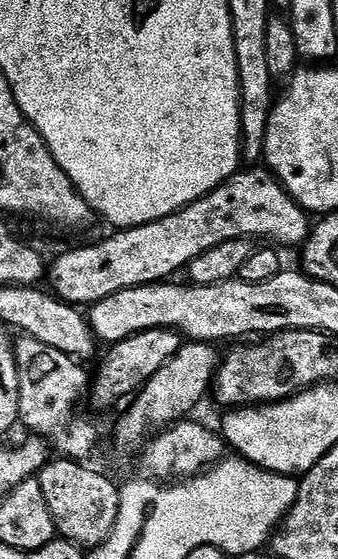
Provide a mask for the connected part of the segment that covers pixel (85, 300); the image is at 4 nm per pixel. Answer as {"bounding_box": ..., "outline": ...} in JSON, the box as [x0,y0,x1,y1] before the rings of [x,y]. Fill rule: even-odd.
{"bounding_box":[50,168,310,308],"outline":[[[244,168],[227,178],[218,188],[211,190],[204,198],[194,200],[183,206],[170,216],[162,216],[162,220],[154,220],[150,224],[135,226],[129,230],[116,230],[109,238],[101,242],[92,242],[89,246],[80,246],[77,250],[68,250],[50,262],[50,278],[57,298],[84,308],[98,300],[106,300],[106,296],[114,296],[114,292],[122,292],[126,288],[148,286],[152,282],[162,282],[183,271],[202,252],[210,252],[210,248],[218,248],[218,244],[229,242],[235,238],[273,238],[281,247],[296,246],[307,242],[310,233],[310,215],[301,208],[295,199],[288,194],[288,189],[280,183],[276,175],[267,168]]]}

